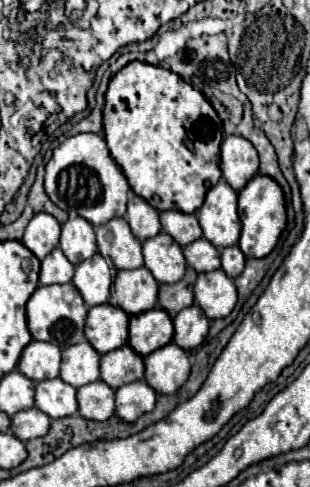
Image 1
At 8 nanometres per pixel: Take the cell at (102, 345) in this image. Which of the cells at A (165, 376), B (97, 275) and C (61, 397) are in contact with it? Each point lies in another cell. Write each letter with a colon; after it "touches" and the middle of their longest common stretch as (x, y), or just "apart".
A: apart
B: touches (97, 304)
C: apart

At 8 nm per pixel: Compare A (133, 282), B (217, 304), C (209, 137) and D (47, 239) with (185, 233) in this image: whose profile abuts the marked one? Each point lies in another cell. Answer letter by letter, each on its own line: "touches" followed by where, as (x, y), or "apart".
A: apart
B: apart
C: touches (179, 210)
D: apart

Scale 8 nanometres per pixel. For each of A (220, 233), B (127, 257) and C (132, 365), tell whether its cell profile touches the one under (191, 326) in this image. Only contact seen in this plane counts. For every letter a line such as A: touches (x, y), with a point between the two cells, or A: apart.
A: apart
B: apart
C: apart

